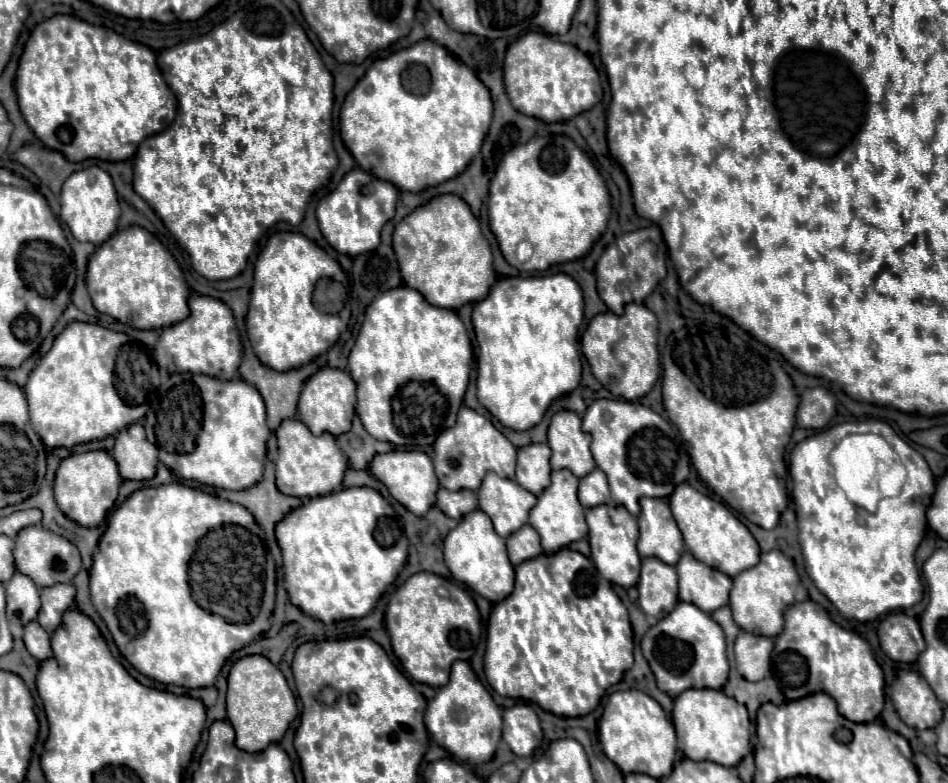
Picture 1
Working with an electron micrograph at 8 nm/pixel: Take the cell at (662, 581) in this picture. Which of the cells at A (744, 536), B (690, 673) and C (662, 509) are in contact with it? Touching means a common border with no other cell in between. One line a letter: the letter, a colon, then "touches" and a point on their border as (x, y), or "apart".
A: apart
B: touches (667, 613)
C: touches (658, 559)

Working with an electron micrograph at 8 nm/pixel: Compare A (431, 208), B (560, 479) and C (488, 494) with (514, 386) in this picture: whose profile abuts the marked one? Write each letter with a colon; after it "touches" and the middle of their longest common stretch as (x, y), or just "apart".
A: touches (488, 292)
B: apart
C: apart

